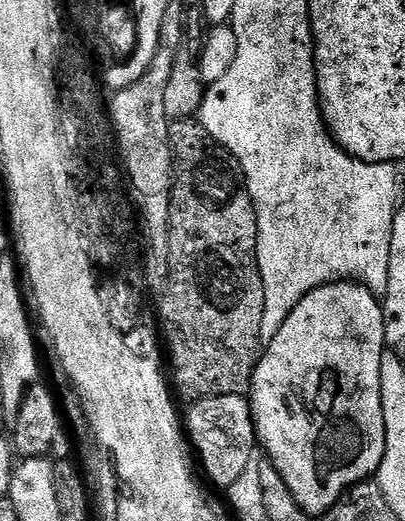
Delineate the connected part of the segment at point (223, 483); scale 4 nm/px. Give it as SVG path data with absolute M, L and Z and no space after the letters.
M210 396L194 401L185 412L185 432L190 443L199 451L199 460L207 476L220 490L226 490L245 474L249 458L256 455L257 437L251 417L250 403L241 396Z

